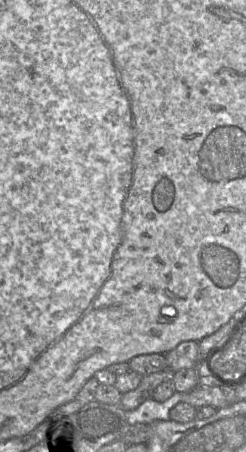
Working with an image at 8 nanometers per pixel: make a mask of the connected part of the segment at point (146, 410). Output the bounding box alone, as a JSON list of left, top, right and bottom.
[125,391,183,425]

